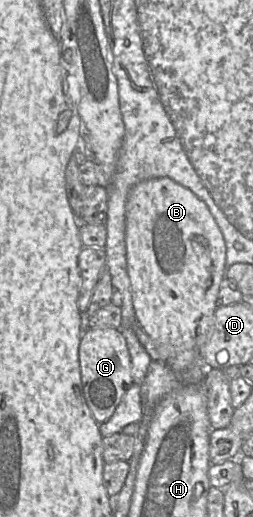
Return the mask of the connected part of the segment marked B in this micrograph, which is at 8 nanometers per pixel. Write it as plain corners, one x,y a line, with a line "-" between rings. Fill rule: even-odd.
154,178
137,183
130,191
126,248
135,319
155,344
175,349
165,363
180,374
200,358
200,347
213,329
217,296
226,270
223,235
207,205
194,193
170,178

